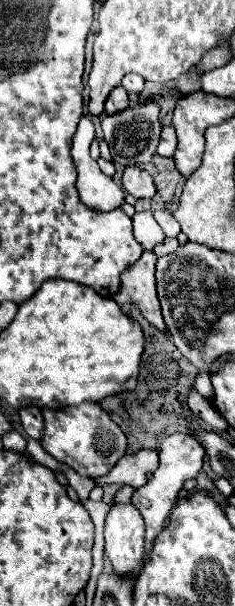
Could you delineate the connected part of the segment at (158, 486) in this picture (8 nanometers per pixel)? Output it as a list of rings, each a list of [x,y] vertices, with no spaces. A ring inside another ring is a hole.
[[[174,433],[162,441],[160,467],[152,473],[148,483],[144,487],[136,489],[136,493],[132,495],[134,507],[138,507],[138,511],[144,515],[144,521],[146,521],[146,553],[150,553],[154,537],[164,529],[164,523],[166,523],[166,519],[168,519],[168,515],[170,515],[170,511],[178,499],[178,493],[184,487],[184,481],[196,479],[198,471],[202,469],[202,463],[204,463],[204,449],[192,435]]]

